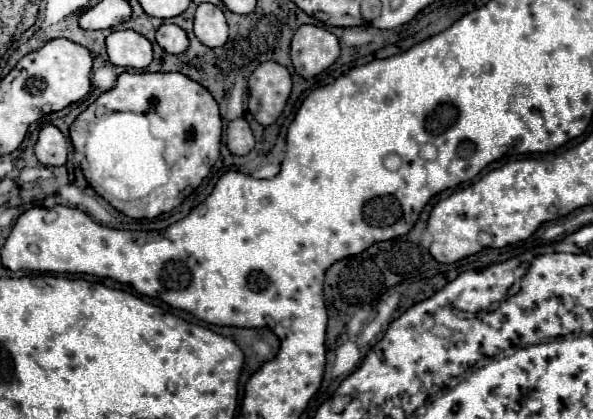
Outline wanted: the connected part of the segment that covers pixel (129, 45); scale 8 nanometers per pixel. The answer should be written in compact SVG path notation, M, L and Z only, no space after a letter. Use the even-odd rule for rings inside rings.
M133 30L111 32L107 36L107 54L115 66L137 70L147 68L153 60L151 42Z

